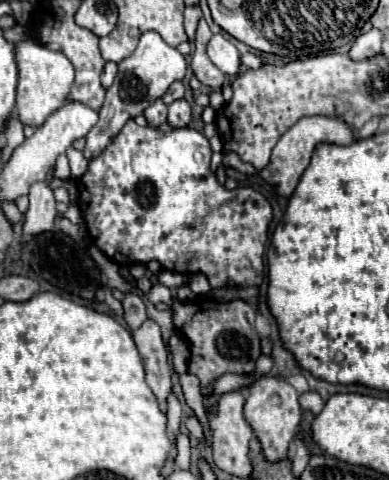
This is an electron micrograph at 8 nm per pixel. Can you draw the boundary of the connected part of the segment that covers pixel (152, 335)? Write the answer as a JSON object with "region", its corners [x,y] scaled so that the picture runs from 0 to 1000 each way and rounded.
{"region":[[[375,665],[355,690],[344,690],[344,715],[360,731],[360,744],[370,748],[370,773],[375,773],[375,798],[396,815],[411,856],[427,860],[427,831],[442,810],[437,794],[437,760],[432,760],[432,731],[416,710],[411,681]]]}

